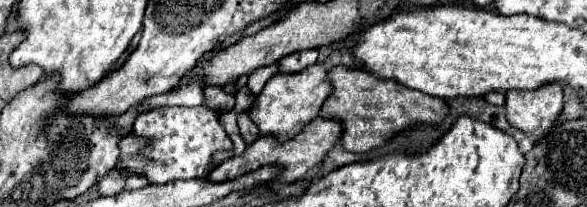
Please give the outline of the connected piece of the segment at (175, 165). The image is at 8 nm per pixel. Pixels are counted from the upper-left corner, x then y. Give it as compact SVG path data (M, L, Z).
M159 108L137 116L133 124L135 136L153 138L155 142L145 148L141 156L117 162L117 166L129 174L145 174L151 184L165 184L181 178L203 178L207 176L211 154L219 150L231 150L233 142L219 124L219 116L205 108Z

